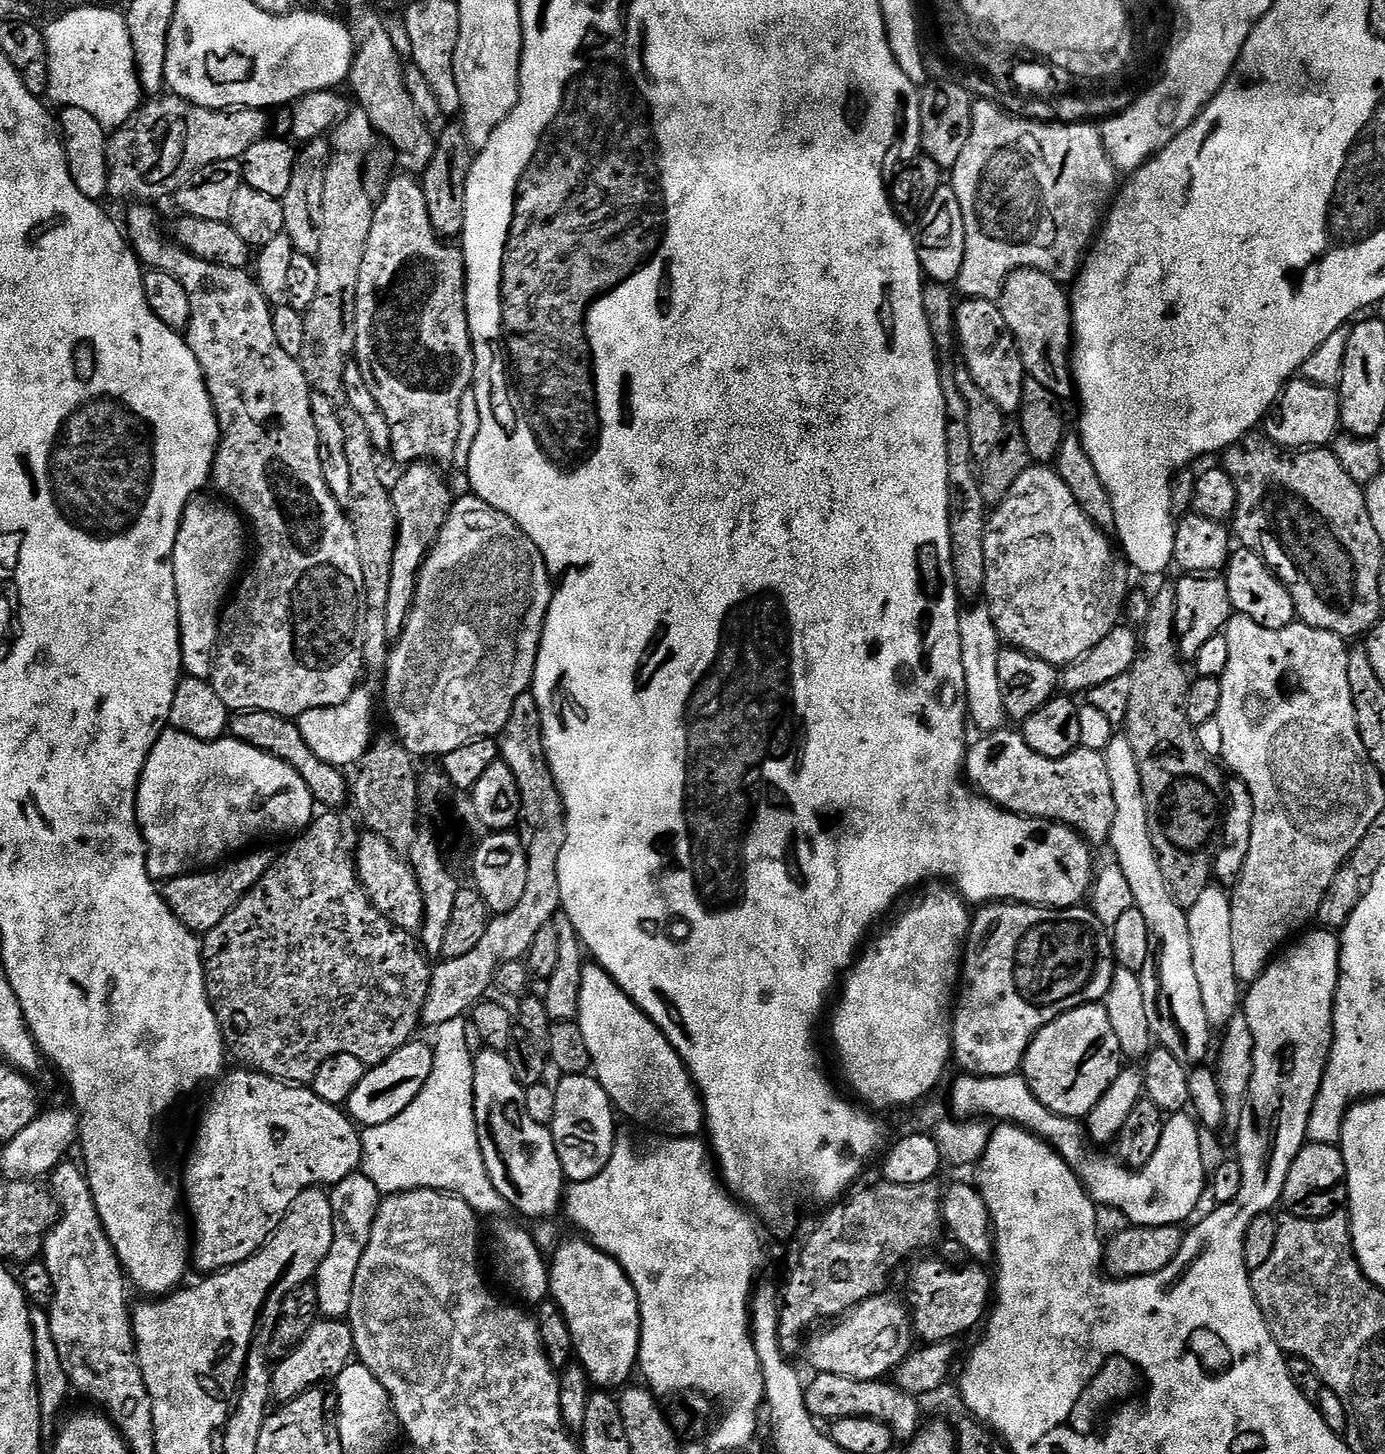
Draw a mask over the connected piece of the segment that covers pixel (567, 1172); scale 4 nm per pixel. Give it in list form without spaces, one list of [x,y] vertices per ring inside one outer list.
[[[595,1075],[560,1076],[558,1082],[560,1084],[555,1085],[554,1122],[550,1126],[554,1146],[558,1150],[558,1162],[562,1162],[565,1177],[581,1184],[594,1178],[610,1162],[618,1135],[618,1116],[612,1099],[606,1090],[602,1090]]]

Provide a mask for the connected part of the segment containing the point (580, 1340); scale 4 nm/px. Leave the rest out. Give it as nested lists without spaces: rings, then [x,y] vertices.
[[[561,1239],[555,1245],[550,1256],[550,1296],[562,1310],[574,1338],[575,1359],[584,1367],[589,1381],[600,1390],[620,1390],[629,1383],[628,1380],[638,1368],[640,1358],[640,1303],[638,1294],[630,1278],[602,1250],[594,1247],[590,1241]]]

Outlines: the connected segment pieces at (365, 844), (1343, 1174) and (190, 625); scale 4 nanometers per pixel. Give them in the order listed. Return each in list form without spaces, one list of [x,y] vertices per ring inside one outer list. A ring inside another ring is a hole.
[[[375,834],[361,835],[355,845],[354,853],[356,873],[373,906],[394,926],[419,934],[424,925],[424,899],[422,890],[418,886],[418,878],[407,859]]]
[[[1308,1142],[1294,1158],[1280,1204],[1289,1216],[1300,1220],[1321,1220],[1337,1215],[1348,1203],[1348,1171],[1344,1155],[1332,1142]]]
[[[200,499],[189,500],[184,508],[172,551],[172,565],[174,590],[178,598],[180,662],[187,675],[208,680],[212,674],[212,662],[216,659],[220,618],[226,601],[245,567],[246,524],[239,511],[223,499]]]

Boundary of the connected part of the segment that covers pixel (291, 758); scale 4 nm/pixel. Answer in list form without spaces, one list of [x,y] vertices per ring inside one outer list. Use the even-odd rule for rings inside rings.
[[[238,712],[230,720],[231,739],[240,740],[243,744],[254,746],[258,750],[268,752],[274,758],[286,762],[306,782],[313,801],[317,805],[325,804],[328,810],[340,810],[350,800],[350,780],[341,769],[330,762],[322,762],[310,746],[306,746],[306,738],[302,738],[300,725],[295,719],[269,712]]]

